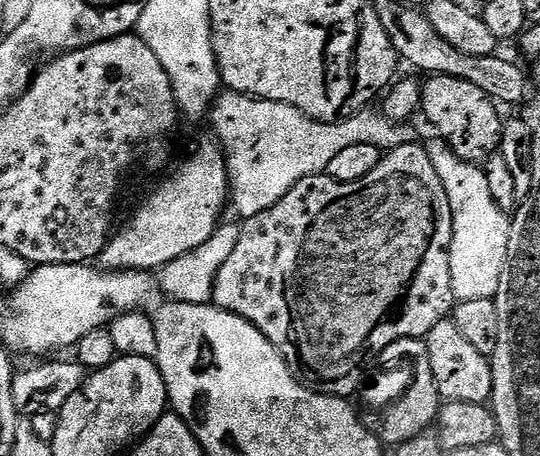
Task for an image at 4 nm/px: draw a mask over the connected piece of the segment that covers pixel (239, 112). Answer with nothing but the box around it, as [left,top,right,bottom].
[210,91,413,219]

